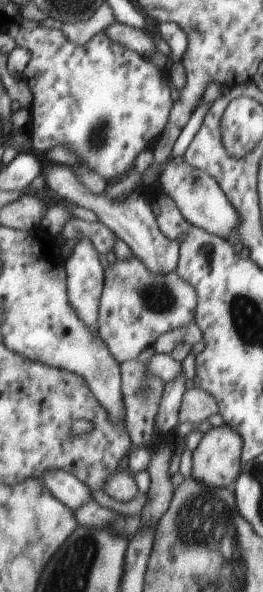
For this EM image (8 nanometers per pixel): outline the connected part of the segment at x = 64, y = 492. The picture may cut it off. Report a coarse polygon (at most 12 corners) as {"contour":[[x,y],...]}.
{"contour":[[66,471],[40,480],[73,511],[92,499],[90,489]]}

